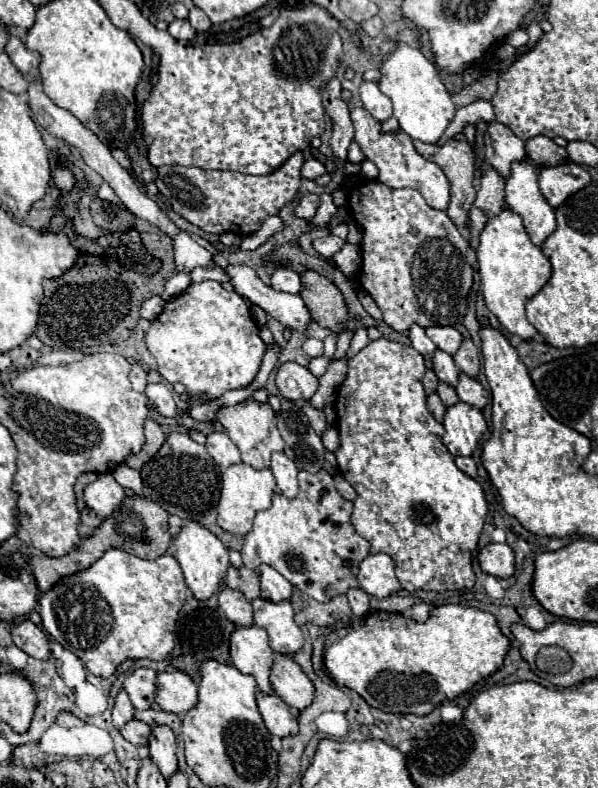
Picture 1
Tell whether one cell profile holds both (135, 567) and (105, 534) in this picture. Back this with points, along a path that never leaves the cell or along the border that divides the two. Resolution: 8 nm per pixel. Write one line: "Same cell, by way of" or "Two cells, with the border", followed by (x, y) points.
Two cells, with the border (69, 576), (92, 566), (109, 548), (119, 548), (119, 550), (134, 554), (143, 560), (153, 561), (159, 558), (159, 556), (166, 555)

